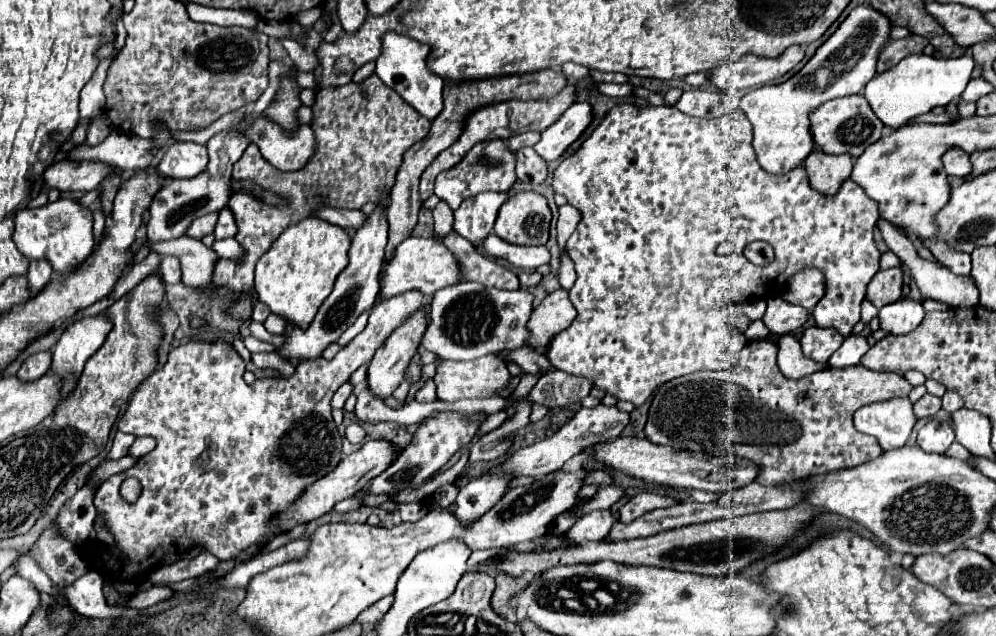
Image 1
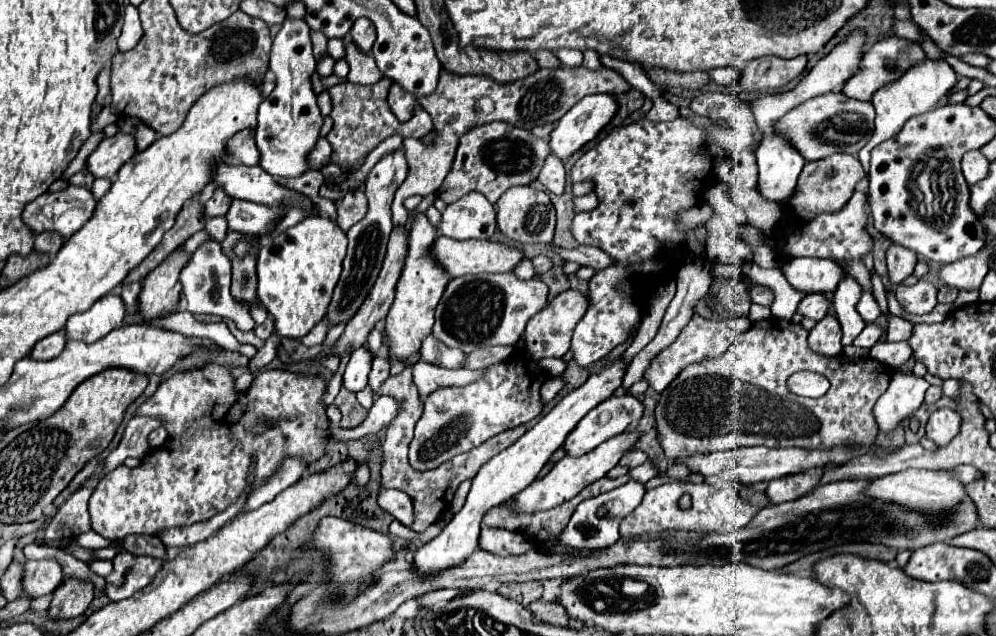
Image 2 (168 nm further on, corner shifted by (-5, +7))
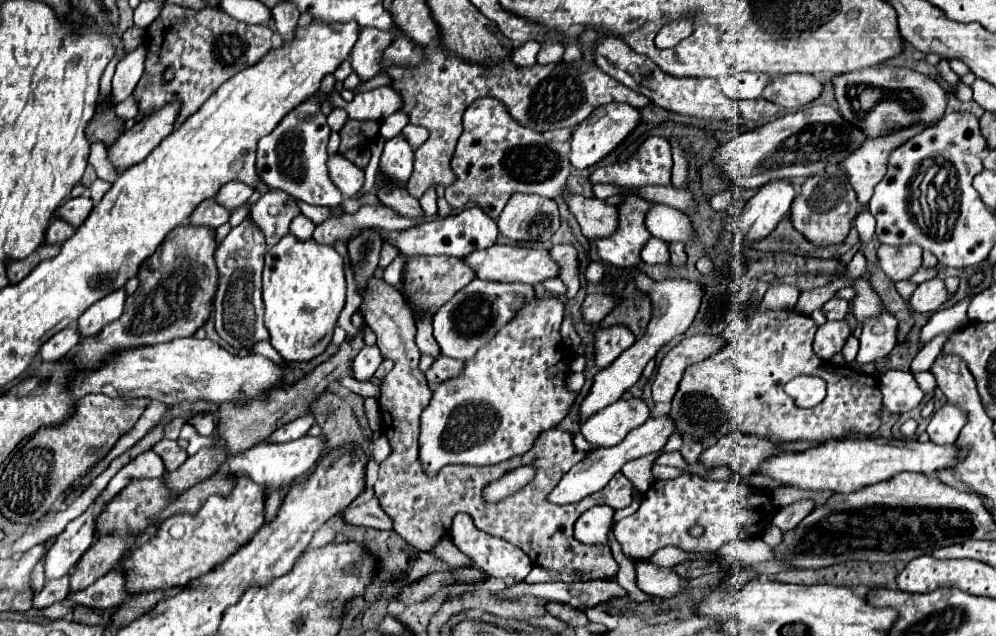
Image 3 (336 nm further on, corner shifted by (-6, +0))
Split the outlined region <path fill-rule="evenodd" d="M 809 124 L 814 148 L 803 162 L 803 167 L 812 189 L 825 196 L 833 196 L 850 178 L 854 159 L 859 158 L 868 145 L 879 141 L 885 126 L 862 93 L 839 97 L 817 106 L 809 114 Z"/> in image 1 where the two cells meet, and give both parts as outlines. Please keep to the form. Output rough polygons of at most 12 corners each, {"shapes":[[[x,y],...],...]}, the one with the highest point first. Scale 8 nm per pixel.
{"shapes":[[[862,93],[809,114],[814,147],[859,158],[885,126]],[[814,147],[803,167],[812,189],[833,196],[854,158]]]}

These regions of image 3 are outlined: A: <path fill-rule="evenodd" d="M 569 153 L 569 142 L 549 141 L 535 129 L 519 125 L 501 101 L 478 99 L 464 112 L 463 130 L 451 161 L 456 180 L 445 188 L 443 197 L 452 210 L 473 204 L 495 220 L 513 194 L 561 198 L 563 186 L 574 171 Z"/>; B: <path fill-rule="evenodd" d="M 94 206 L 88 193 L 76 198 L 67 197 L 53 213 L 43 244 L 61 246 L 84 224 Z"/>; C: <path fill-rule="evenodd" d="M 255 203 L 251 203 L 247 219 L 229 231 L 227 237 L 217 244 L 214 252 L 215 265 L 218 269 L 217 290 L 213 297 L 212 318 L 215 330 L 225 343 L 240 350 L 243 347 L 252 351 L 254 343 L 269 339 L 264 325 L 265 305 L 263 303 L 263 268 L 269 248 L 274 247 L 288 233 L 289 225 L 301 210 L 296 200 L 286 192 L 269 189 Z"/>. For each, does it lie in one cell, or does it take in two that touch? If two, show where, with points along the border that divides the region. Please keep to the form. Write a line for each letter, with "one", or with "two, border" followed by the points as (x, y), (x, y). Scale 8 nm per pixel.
A: one
B: two, border (50, 222), (54, 219), (63, 220), (74, 230)
C: two, border (246, 219), (261, 232), (268, 248)

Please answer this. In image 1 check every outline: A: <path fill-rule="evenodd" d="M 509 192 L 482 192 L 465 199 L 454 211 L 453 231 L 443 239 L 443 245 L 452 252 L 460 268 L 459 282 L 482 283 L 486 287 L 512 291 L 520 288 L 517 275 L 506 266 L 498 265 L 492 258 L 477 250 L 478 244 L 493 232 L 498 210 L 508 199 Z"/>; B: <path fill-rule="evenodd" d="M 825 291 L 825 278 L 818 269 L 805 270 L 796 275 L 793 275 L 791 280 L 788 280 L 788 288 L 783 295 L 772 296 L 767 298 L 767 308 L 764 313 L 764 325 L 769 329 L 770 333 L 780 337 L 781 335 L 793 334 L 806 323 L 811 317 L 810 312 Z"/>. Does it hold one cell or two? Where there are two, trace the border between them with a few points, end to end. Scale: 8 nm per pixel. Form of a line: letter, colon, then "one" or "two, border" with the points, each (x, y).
A: two, border (453, 231), (458, 232), (476, 246)
B: two, border (782, 295), (786, 300), (800, 305), (809, 312)

